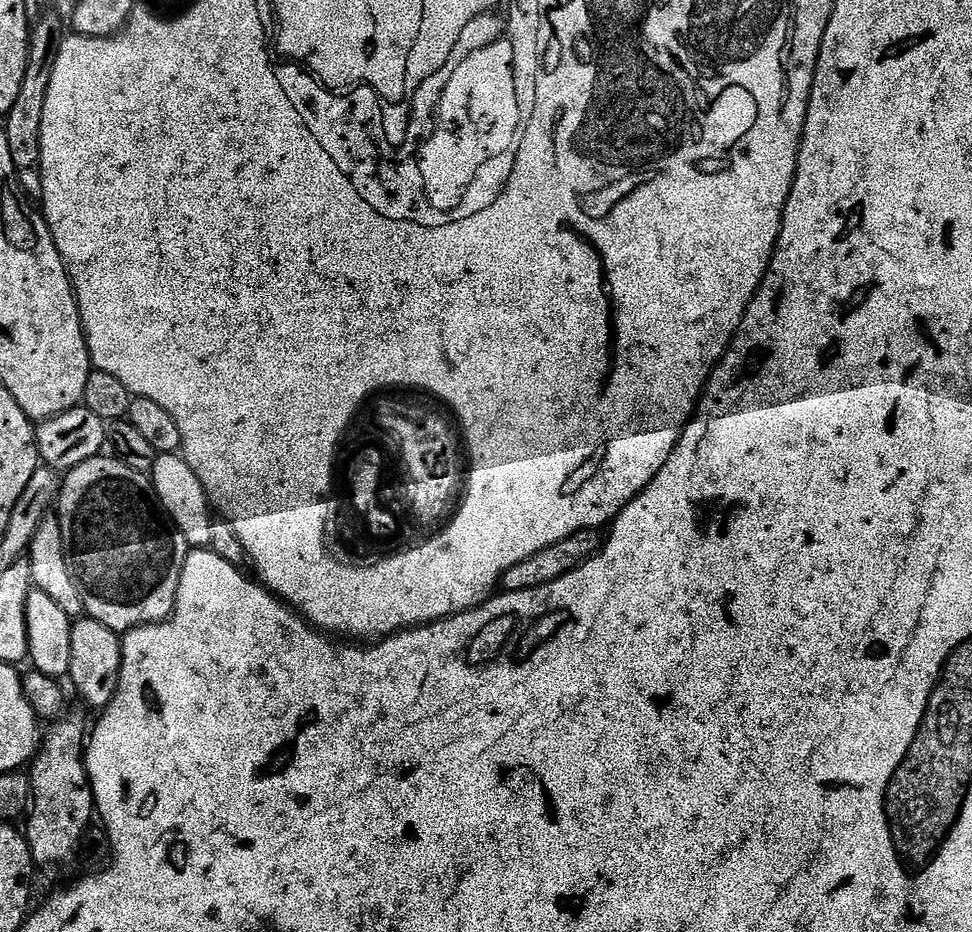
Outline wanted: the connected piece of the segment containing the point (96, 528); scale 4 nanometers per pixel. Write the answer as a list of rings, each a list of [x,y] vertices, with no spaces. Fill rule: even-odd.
[[[138,472],[138,478],[145,480],[136,480],[136,478],[126,478],[126,476],[106,476],[98,482],[94,482],[78,500],[72,512],[72,522],[70,522],[70,538],[64,540],[64,551],[68,554],[68,563],[72,569],[72,575],[80,586],[84,597],[84,606],[89,617],[104,623],[110,630],[123,634],[129,632],[131,628],[138,628],[141,624],[159,624],[162,620],[167,620],[172,611],[176,608],[176,595],[178,594],[178,582],[182,578],[182,566],[186,562],[190,551],[186,538],[179,532],[178,526],[172,521],[171,517],[160,508],[158,494],[152,488],[151,479],[146,478],[145,473]]]

